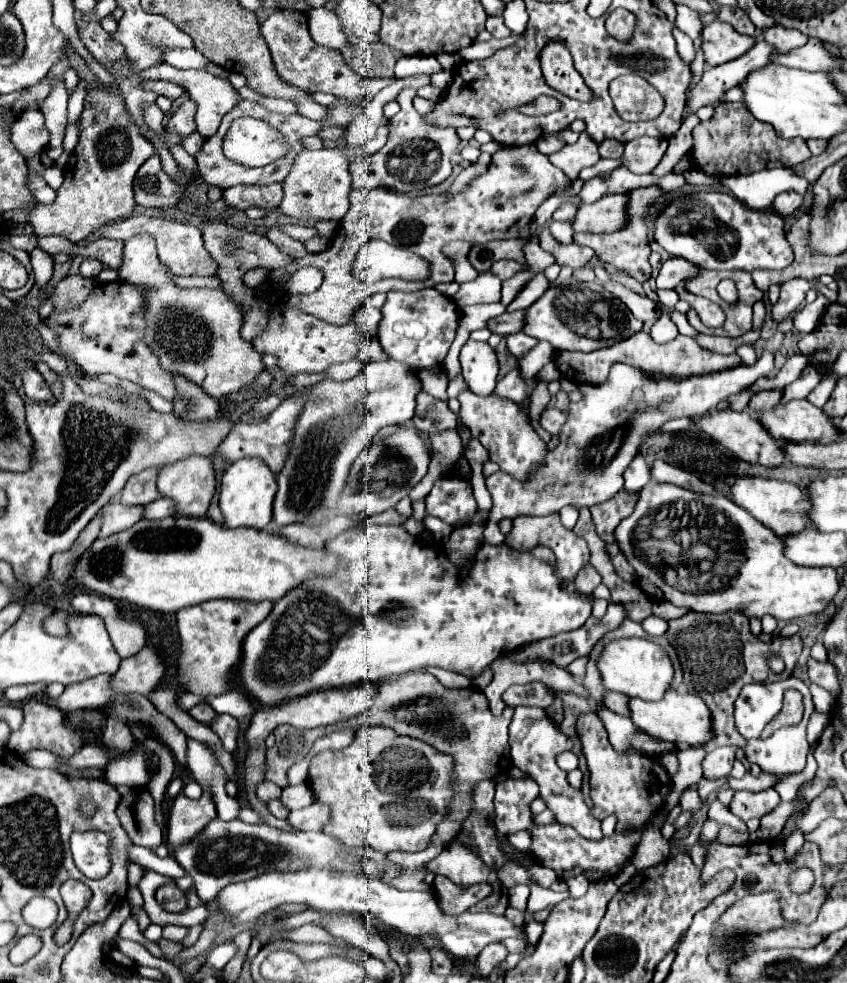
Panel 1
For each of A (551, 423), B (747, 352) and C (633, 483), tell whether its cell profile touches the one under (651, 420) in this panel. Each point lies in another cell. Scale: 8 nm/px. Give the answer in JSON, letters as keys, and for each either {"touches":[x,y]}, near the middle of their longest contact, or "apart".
{"A":{"touches":[565,423]},"B":{"touches":[750,365]},"C":{"touches":[626,469]}}

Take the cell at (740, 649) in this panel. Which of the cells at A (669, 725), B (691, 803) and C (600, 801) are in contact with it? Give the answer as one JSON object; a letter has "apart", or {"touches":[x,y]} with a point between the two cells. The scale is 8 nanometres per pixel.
{"A":{"touches":[711,719]},"B":{"touches":[683,791]},"C":{"touches":[667,795]}}

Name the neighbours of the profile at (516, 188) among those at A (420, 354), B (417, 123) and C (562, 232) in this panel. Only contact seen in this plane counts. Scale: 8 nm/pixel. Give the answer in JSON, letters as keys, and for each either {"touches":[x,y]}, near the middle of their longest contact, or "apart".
{"A":{"touches":[410,291]},"B":{"touches":[391,190]},"C":"apart"}

